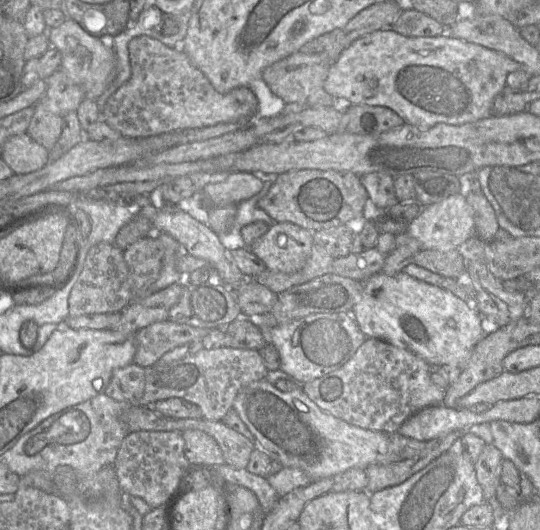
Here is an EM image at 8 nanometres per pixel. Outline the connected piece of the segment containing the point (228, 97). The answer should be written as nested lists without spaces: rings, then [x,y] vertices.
[[[139,36],[130,41],[128,51],[131,77],[112,94],[101,109],[102,120],[123,137],[144,139],[182,129],[204,128],[254,118],[256,115],[258,100],[249,86],[239,87],[228,93],[219,93],[180,48],[170,48],[152,37]]]

